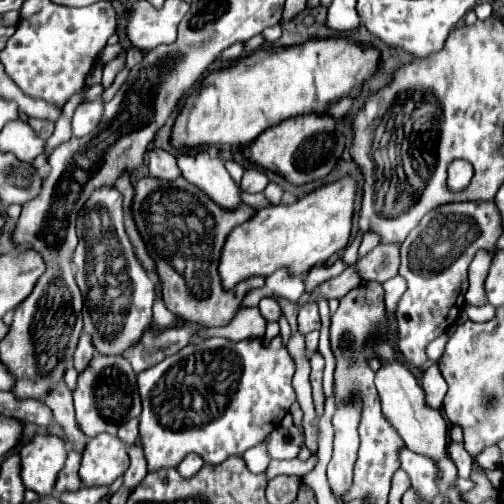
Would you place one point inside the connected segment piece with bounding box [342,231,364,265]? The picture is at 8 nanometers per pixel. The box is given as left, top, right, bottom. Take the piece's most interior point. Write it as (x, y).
(350, 253)

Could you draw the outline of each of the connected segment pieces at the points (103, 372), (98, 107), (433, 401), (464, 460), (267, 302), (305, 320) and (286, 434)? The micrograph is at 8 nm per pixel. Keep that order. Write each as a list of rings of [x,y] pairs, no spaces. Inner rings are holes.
[[[96,355],[88,369],[78,375],[78,387],[74,391],[74,407],[76,421],[80,429],[88,437],[96,437],[98,433],[116,435],[116,431],[128,421],[140,415],[140,395],[136,385],[136,373],[132,371],[128,359]]]
[[[98,97],[92,103],[78,105],[78,109],[74,111],[74,119],[72,119],[72,133],[76,137],[84,137],[84,135],[92,133],[96,129],[96,123],[100,123],[102,113],[104,113],[102,97]]]
[[[430,365],[422,377],[422,389],[426,393],[426,403],[430,407],[440,407],[446,395],[446,381],[438,369],[438,365]]]
[[[450,443],[450,447],[448,447],[448,453],[452,455],[452,459],[454,459],[454,463],[456,463],[456,467],[458,467],[458,475],[462,477],[462,479],[468,479],[470,477],[470,467],[472,467],[472,457],[468,455],[468,451],[464,449],[464,445],[462,443]]]
[[[264,297],[258,307],[260,307],[260,313],[262,313],[262,317],[266,321],[278,321],[282,317],[282,311],[280,311],[278,303],[274,299],[270,299],[270,297]]]
[[[308,303],[300,309],[298,313],[298,333],[306,335],[310,331],[318,331],[320,329],[320,315],[318,315],[318,307],[316,303]]]
[[[274,427],[274,431],[264,439],[270,459],[294,459],[300,451],[300,433],[296,427]]]

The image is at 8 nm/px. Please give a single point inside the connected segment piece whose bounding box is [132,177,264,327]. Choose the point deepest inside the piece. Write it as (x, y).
(184, 231)

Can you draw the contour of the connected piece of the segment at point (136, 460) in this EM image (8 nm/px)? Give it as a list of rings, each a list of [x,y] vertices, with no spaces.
[[[132,445],[132,447],[130,447],[130,459],[132,459],[132,463],[130,463],[128,471],[124,473],[124,487],[126,487],[128,491],[134,491],[136,485],[138,485],[138,483],[146,477],[146,473],[148,473],[144,455],[142,455],[142,451],[140,451],[140,445]]]

